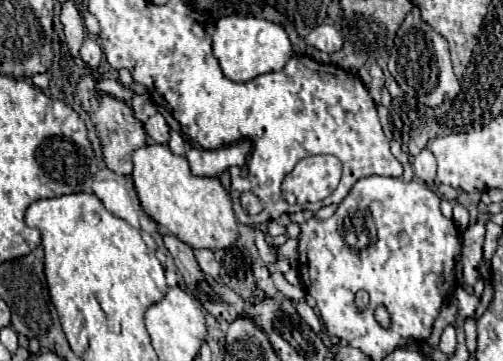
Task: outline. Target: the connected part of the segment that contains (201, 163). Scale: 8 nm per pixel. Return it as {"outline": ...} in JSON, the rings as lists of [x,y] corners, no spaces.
{"outline":[[[240,141],[236,145],[230,147],[222,147],[222,149],[200,149],[200,147],[190,147],[186,153],[186,159],[190,163],[190,169],[194,175],[202,175],[202,177],[216,177],[218,173],[222,173],[224,169],[232,167],[232,165],[244,165],[246,155],[250,153],[250,143],[248,141]]]}

